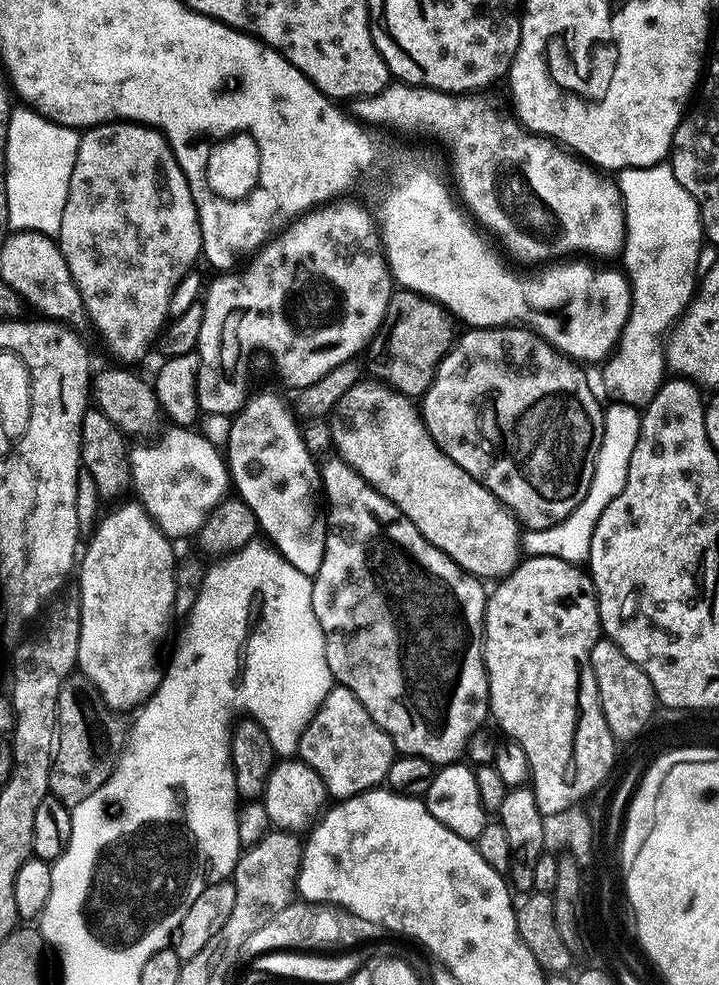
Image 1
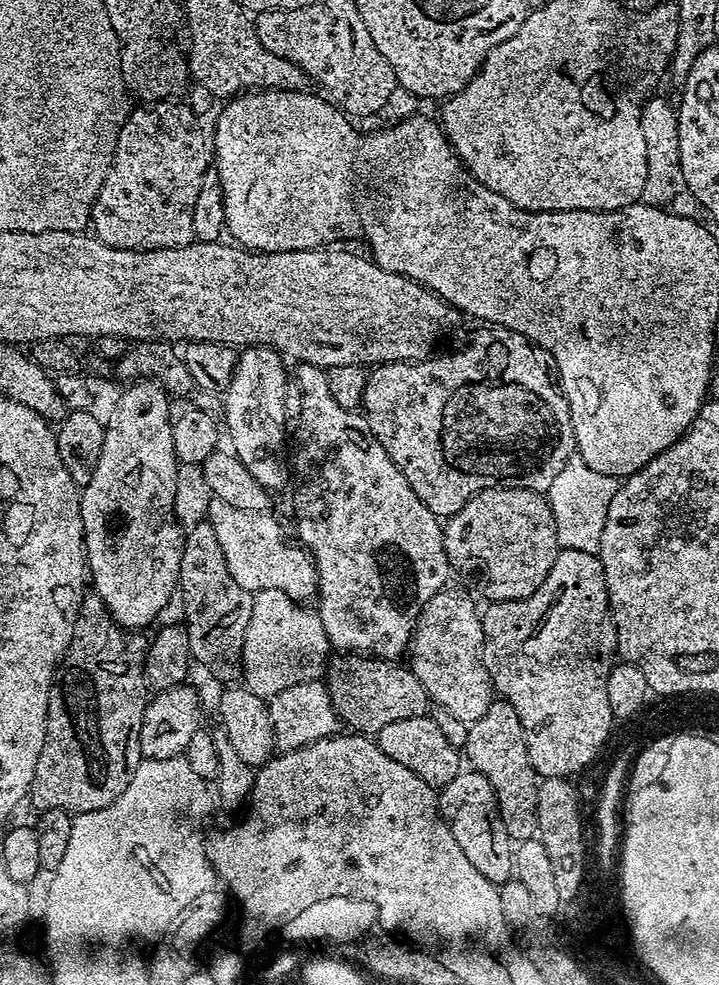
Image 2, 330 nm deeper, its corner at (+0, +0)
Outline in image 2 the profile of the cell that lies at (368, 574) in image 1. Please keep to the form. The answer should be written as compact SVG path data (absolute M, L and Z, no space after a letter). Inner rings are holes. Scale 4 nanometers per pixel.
M297 363L294 368L294 380L300 383L300 421L296 424L296 460L294 456L294 484L296 493L292 496L292 508L296 511L296 532L300 535L299 543L310 553L312 561L316 563L316 578L318 581L318 615L322 622L322 630L326 634L329 645L344 654L363 654L365 656L379 656L385 660L396 660L400 655L409 651L412 633L416 631L416 622L420 619L420 612L430 602L434 594L445 591L449 587L448 572L450 565L448 555L444 549L444 530L441 521L414 494L410 482L394 466L390 454L382 450L382 442L374 438L368 421L359 411L343 408L334 402L330 394L330 386L326 383L325 369L313 364Z

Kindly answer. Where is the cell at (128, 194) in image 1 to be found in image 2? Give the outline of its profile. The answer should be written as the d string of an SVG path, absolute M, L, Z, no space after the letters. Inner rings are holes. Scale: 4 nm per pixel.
M160 102L155 106L136 106L129 111L124 119L122 130L118 134L116 149L112 155L112 165L108 167L106 178L98 190L98 198L92 207L90 221L91 231L97 240L101 240L106 246L114 246L118 250L134 250L135 252L149 252L150 250L162 250L163 248L181 248L193 243L193 215L194 202L197 201L198 190L202 187L203 176L210 169L210 144L206 139L206 132L200 129L201 121L184 102Z

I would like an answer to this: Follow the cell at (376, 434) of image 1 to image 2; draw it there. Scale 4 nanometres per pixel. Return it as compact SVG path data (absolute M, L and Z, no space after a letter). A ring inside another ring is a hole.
M498 487L482 490L470 498L470 502L466 502L458 514L447 517L443 530L449 565L455 571L457 568L464 576L477 576L484 583L480 592L488 602L524 600L534 594L534 590L542 586L546 574L550 574L550 566L554 566L554 558L558 558L561 549L547 495L532 492L529 488Z

